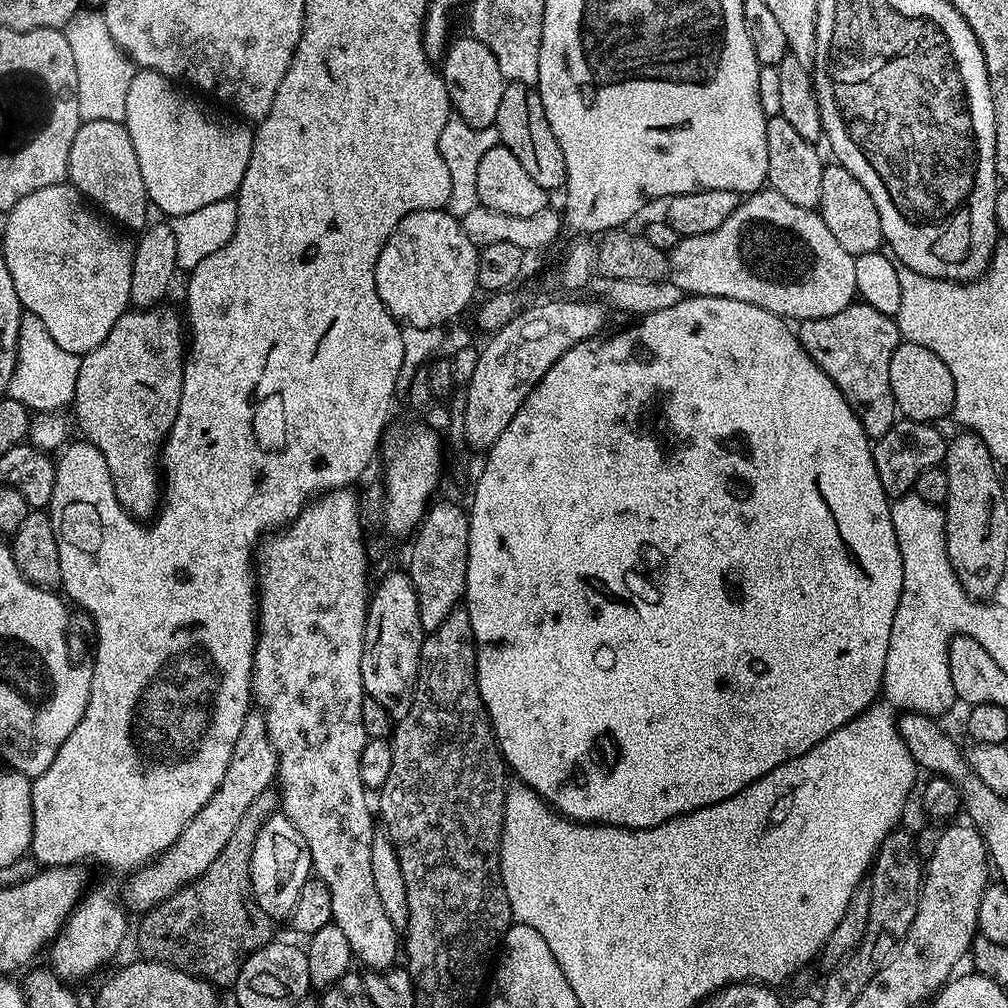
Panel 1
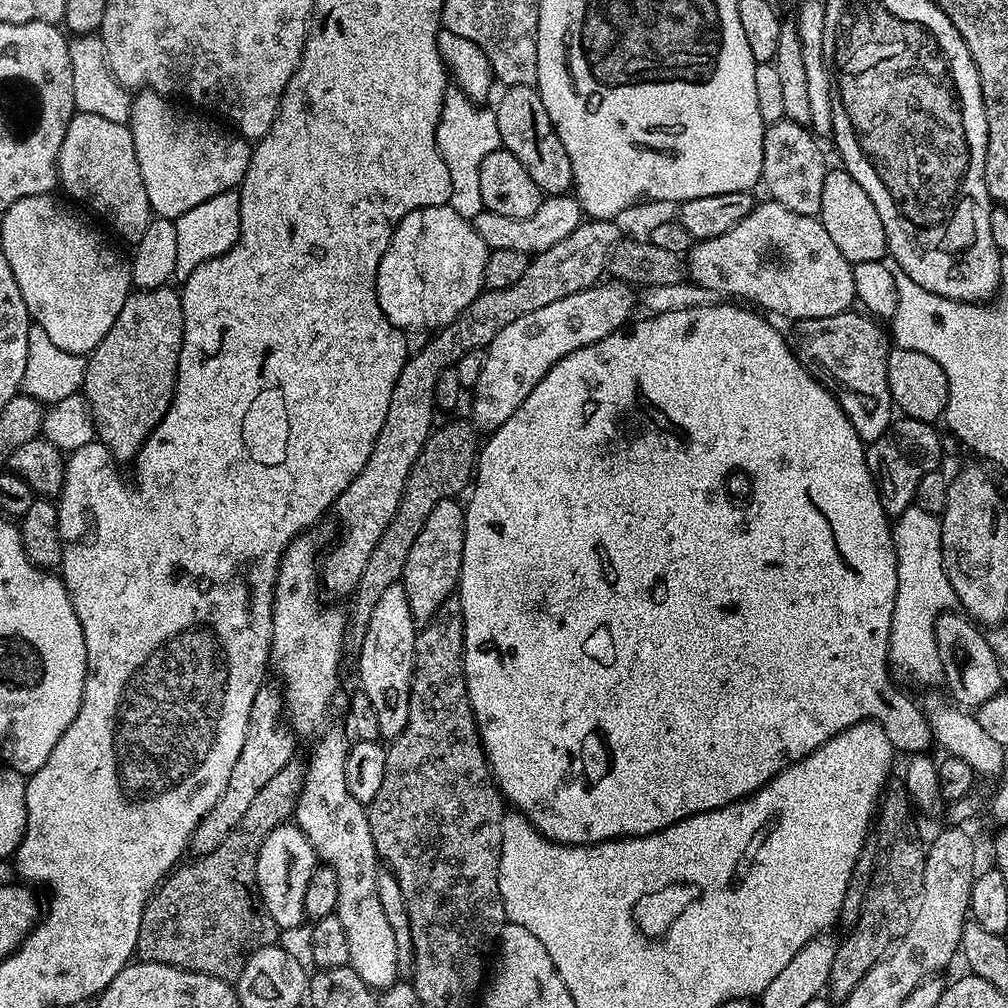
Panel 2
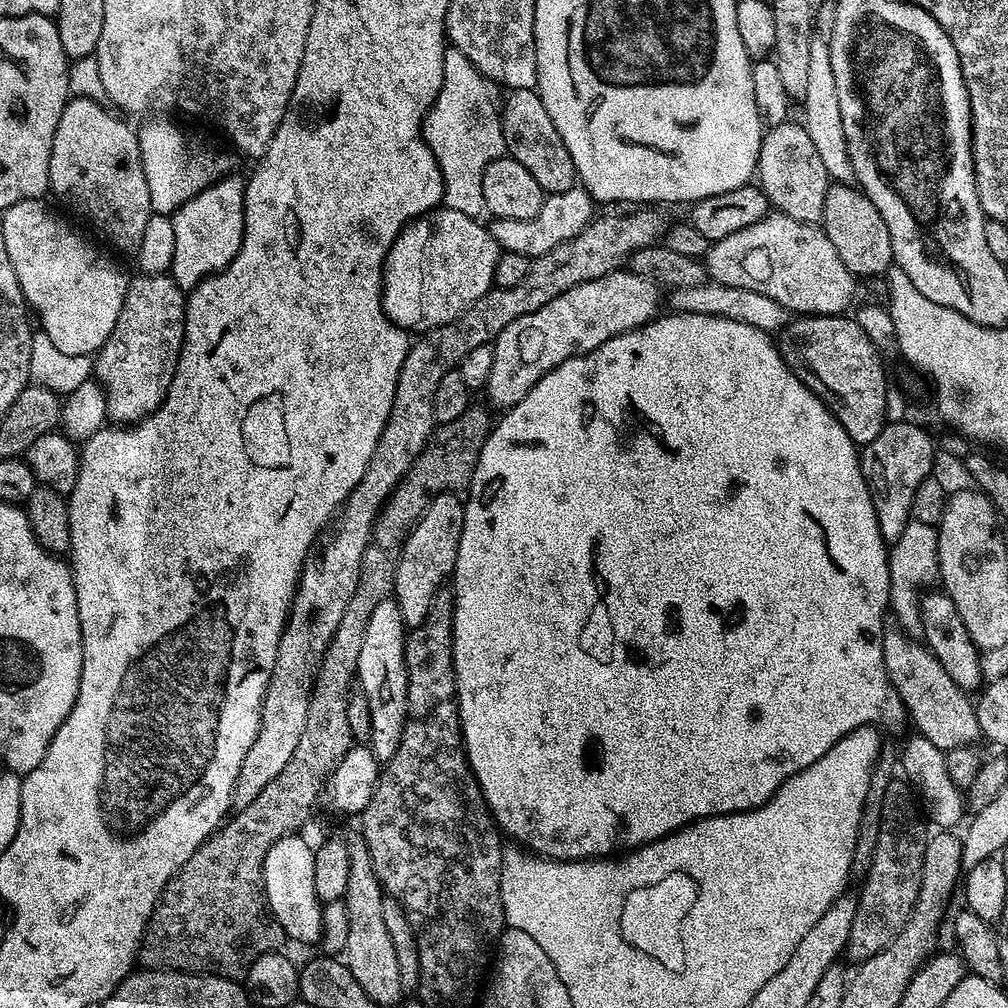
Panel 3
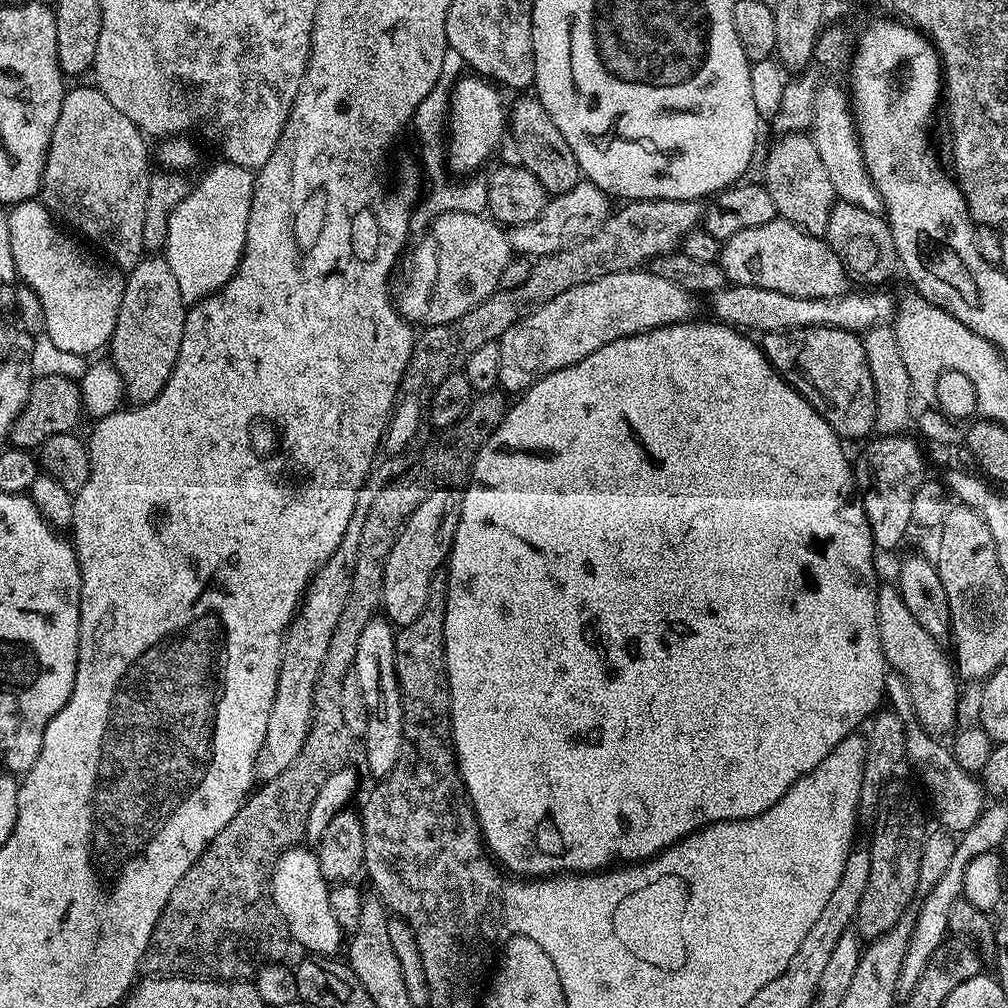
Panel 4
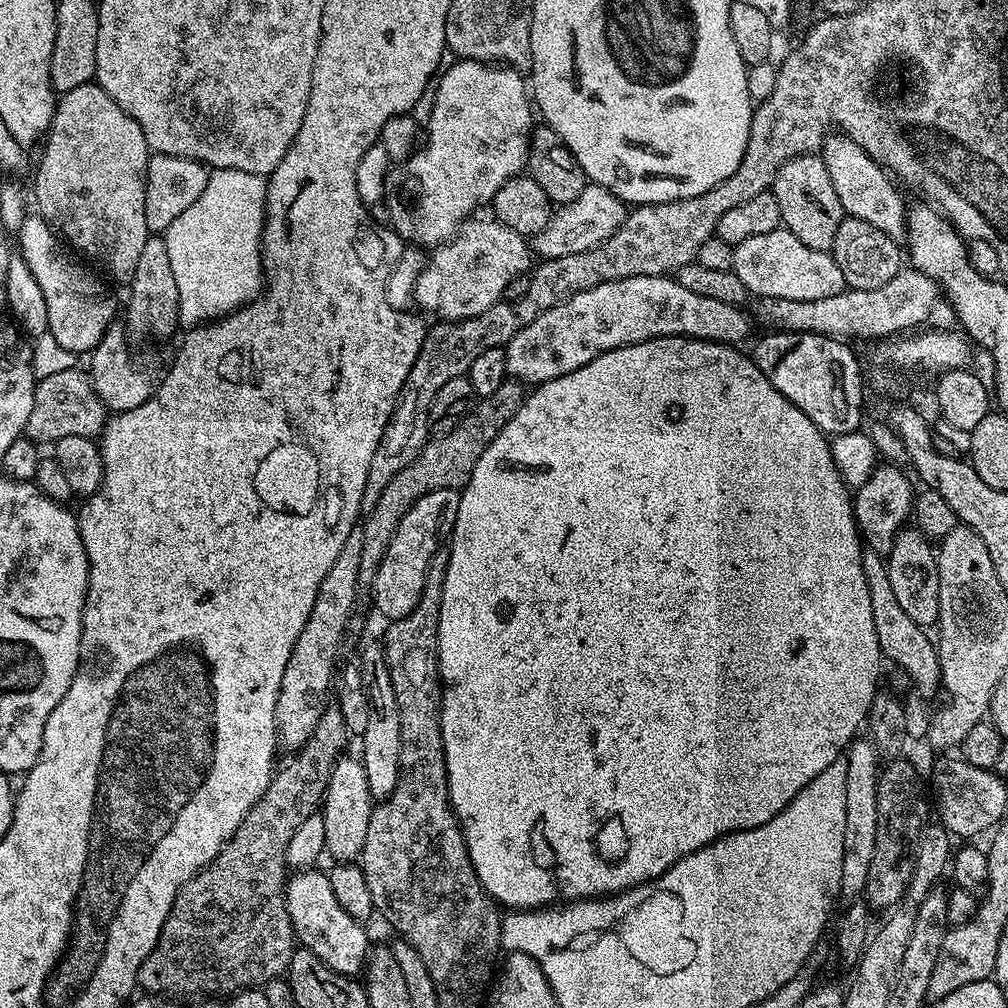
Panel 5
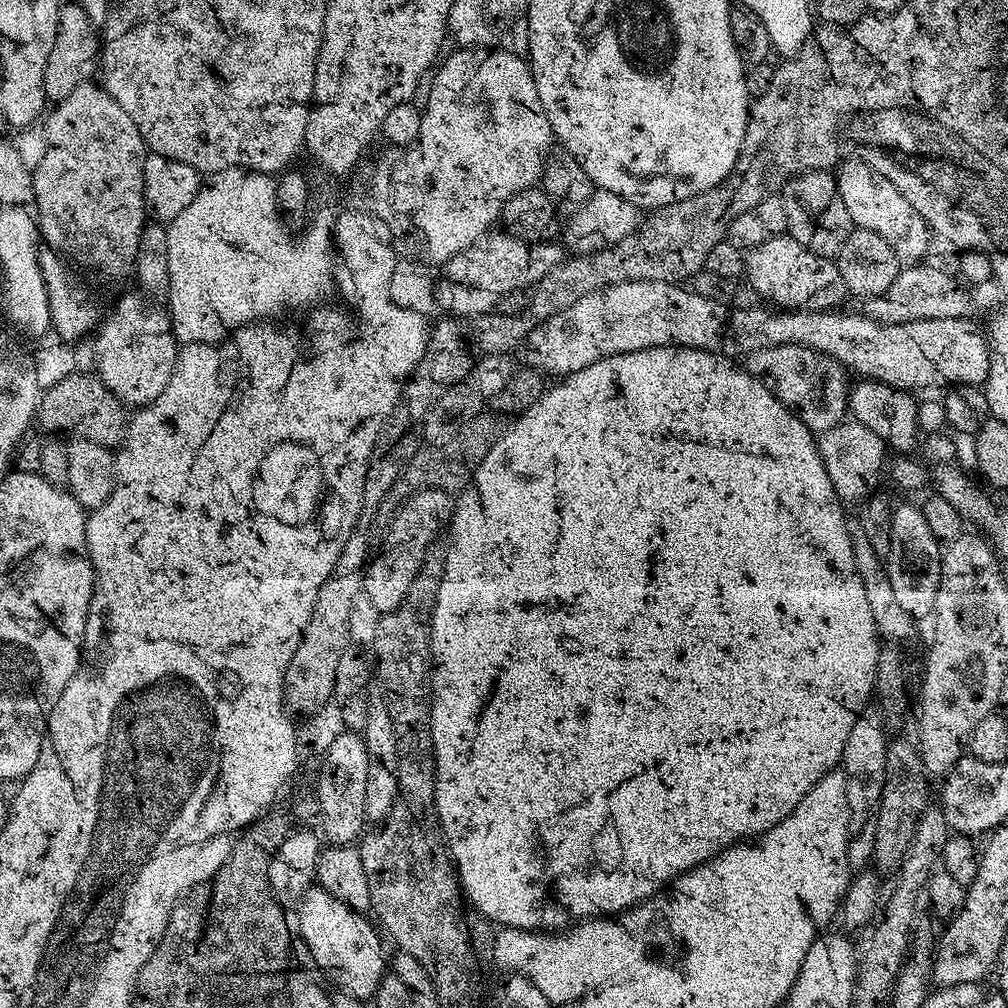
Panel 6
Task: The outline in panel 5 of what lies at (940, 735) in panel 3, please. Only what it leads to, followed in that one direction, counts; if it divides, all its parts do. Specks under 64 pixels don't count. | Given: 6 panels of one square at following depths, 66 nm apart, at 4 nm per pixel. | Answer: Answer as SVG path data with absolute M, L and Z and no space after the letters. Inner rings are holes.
M874 549L862 551L862 574L866 574L866 586L870 590L870 610L874 614L874 634L878 634L880 655L885 661L893 660L899 671L909 675L913 689L922 696L932 696L940 688L940 654L937 645L927 636L925 629L902 610L902 606L890 587L890 574L885 557Z

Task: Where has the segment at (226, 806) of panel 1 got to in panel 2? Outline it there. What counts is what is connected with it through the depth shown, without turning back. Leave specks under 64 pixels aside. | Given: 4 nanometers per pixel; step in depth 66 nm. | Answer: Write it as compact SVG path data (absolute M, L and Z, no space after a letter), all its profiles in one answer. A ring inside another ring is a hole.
M265 683L258 690L258 694L254 694L254 706L250 706L246 742L242 742L242 754L238 754L238 762L234 762L230 782L222 798L218 798L218 802L209 810L204 821L196 827L196 833L192 835L190 848L196 856L204 856L210 850L222 846L226 834L230 834L230 830L234 830L234 826L242 822L242 814L250 810L250 802L254 802L258 790L262 790L262 786L266 786L266 782L270 782L270 778L274 778L278 770L293 763L292 751L295 750L298 740L290 731L289 725L282 719L282 713L285 711L284 697L281 689L273 684Z

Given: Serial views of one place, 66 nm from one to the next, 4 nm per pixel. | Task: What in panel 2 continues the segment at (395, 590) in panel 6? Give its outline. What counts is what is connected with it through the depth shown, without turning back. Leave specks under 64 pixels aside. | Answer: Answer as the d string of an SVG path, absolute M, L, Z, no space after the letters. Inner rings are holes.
M456 498L438 502L438 506L430 510L418 538L414 538L414 546L410 546L410 558L406 558L402 583L406 602L410 602L410 614L418 626L430 623L438 606L457 591L464 545L465 505L460 502Z

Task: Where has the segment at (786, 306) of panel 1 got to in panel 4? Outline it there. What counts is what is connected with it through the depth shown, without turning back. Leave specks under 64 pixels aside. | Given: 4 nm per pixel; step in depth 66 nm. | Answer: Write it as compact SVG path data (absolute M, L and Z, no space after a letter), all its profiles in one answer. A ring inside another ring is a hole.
M779 218L766 222L766 226L738 230L738 234L723 241L718 263L733 284L762 286L762 290L776 290L794 298L832 300L850 288L849 274L827 239L809 236L789 220Z

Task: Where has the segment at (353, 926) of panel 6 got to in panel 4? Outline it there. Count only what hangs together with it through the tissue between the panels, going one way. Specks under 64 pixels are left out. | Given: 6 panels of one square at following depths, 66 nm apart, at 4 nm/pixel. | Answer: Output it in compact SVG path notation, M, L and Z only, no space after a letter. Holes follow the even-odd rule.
M293 846L284 851L274 866L272 875L272 897L288 927L288 935L305 948L305 953L335 957L341 951L342 933L338 918L330 906L330 885L324 879L320 860L315 851L307 852L304 846Z

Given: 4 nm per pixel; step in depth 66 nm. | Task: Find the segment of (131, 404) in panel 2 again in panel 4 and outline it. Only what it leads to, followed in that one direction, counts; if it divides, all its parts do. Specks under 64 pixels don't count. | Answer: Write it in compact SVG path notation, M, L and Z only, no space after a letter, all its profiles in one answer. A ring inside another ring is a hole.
M145 255L127 273L118 322L110 341L110 359L124 380L124 391L133 405L150 403L166 386L174 362L178 362L187 313L182 290L178 290L178 282L163 255Z

